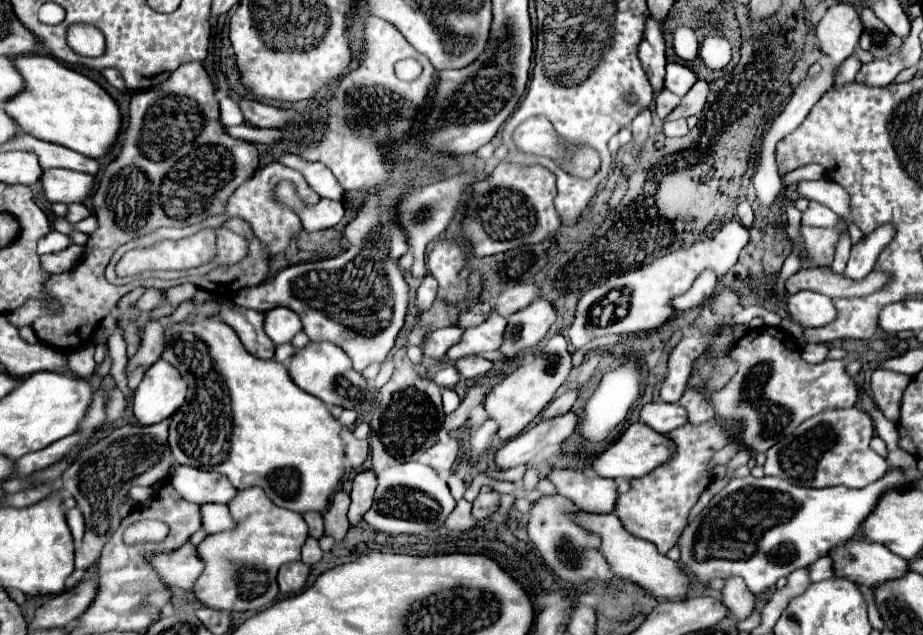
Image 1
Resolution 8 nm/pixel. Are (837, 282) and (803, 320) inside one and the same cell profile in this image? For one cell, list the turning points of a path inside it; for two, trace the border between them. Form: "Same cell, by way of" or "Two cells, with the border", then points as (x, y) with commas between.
Two cells, with the border (790, 294), (795, 294), (799, 291), (814, 291), (815, 293), (826, 295), (827, 297), (830, 297), (834, 300)

